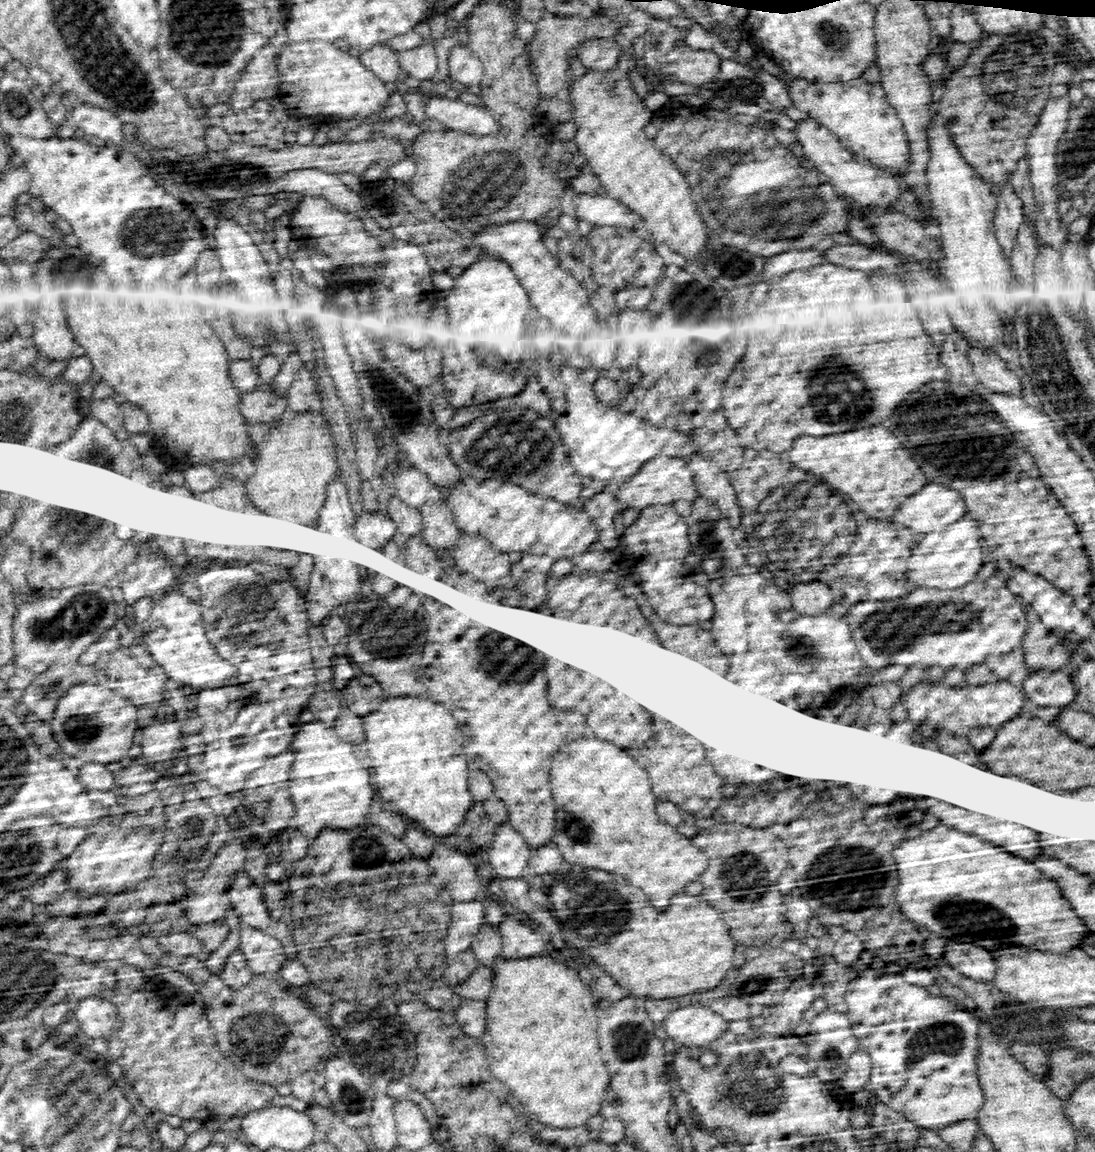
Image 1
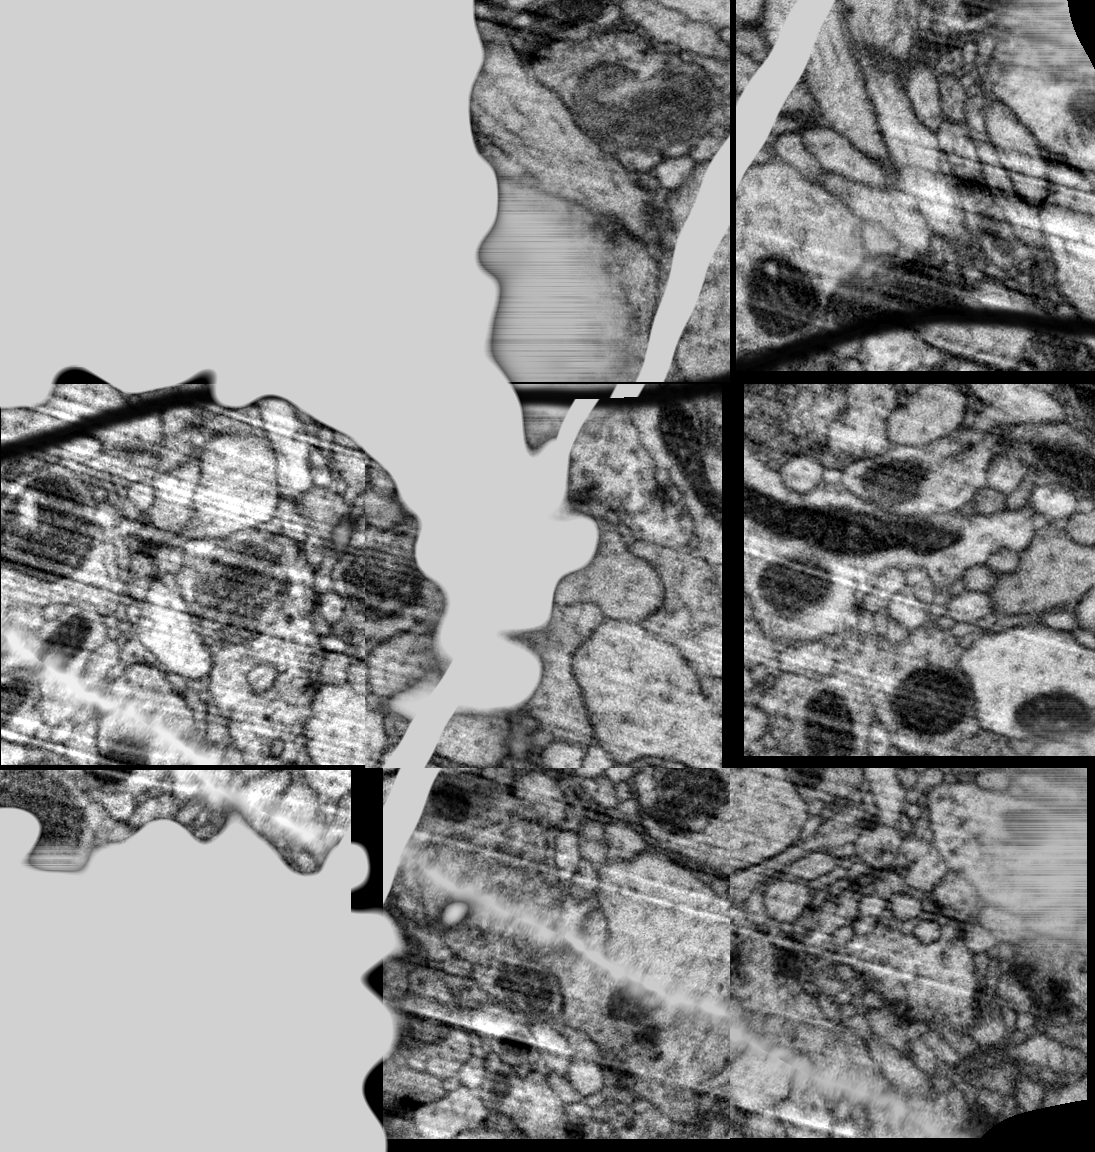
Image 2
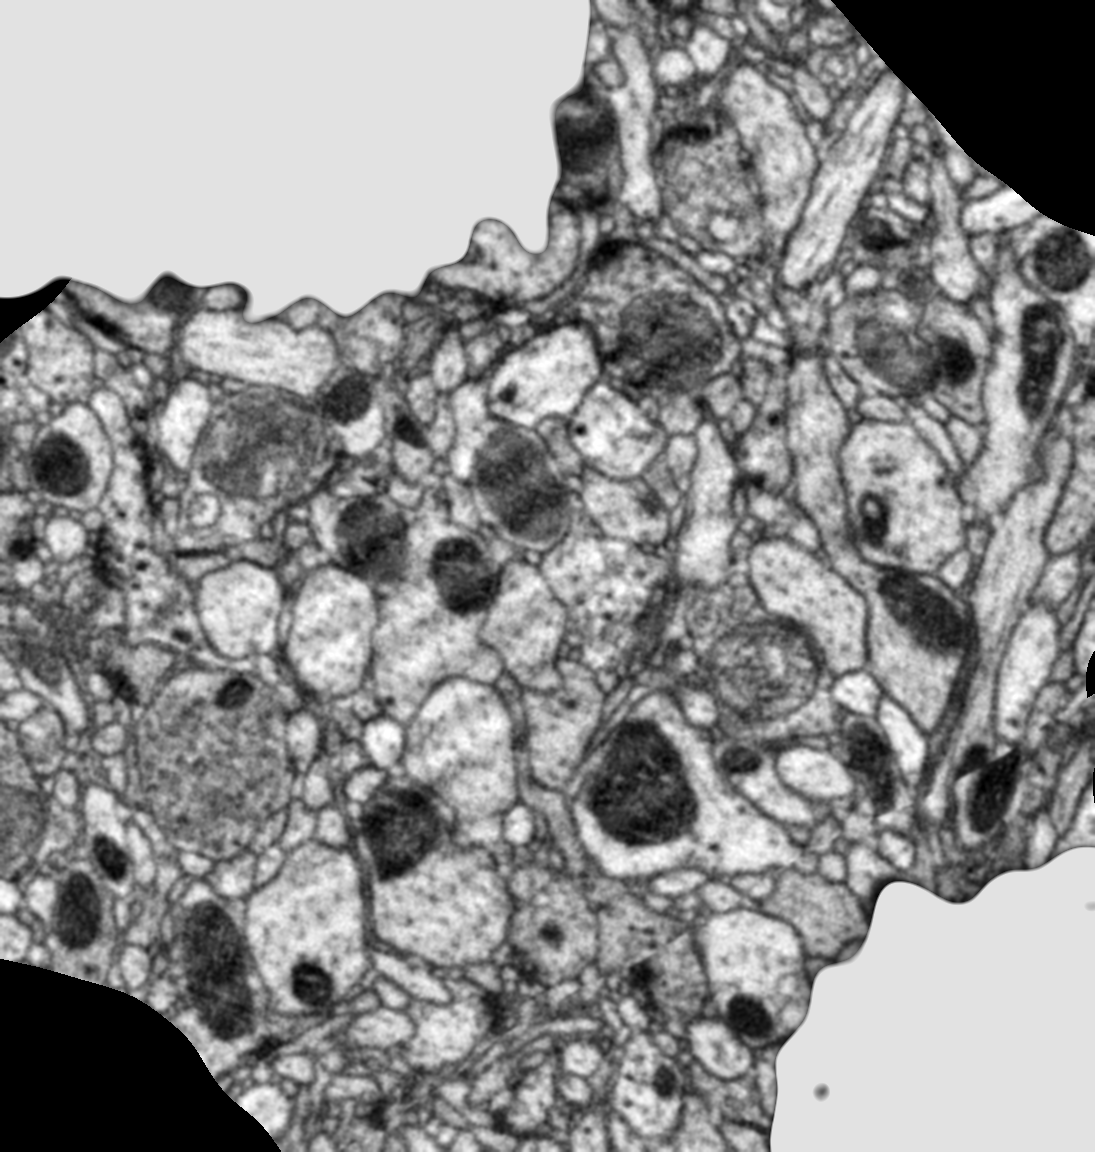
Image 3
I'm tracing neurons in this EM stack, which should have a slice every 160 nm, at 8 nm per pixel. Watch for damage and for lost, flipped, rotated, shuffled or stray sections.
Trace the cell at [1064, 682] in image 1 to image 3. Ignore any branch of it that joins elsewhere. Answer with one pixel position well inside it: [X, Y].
[896, 848]

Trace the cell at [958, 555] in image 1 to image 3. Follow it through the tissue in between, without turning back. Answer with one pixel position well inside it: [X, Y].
[815, 773]

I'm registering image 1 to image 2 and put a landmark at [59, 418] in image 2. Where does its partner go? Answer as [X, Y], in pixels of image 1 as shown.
[135, 322]

